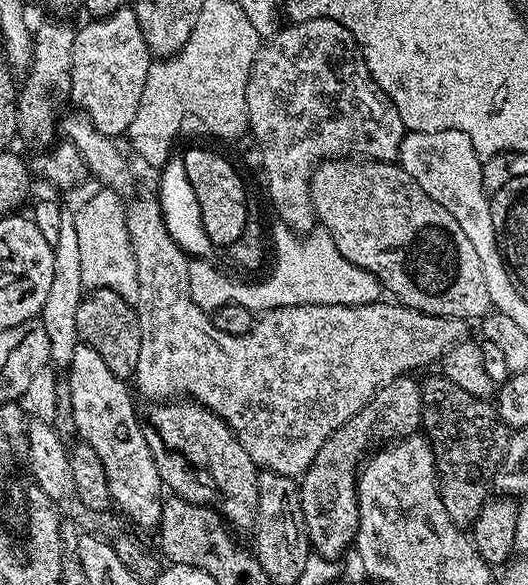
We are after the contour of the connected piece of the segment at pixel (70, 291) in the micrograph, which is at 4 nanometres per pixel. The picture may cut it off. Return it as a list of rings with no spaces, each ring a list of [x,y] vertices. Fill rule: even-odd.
[[[63,207],[60,211],[60,239],[56,239],[54,246],[54,270],[52,283],[48,287],[48,299],[44,299],[44,307],[40,320],[44,323],[44,331],[48,335],[48,351],[50,365],[55,370],[69,370],[72,354],[78,346],[78,332],[76,331],[76,311],[84,296],[84,286],[80,275],[80,238],[76,236],[75,210]]]

